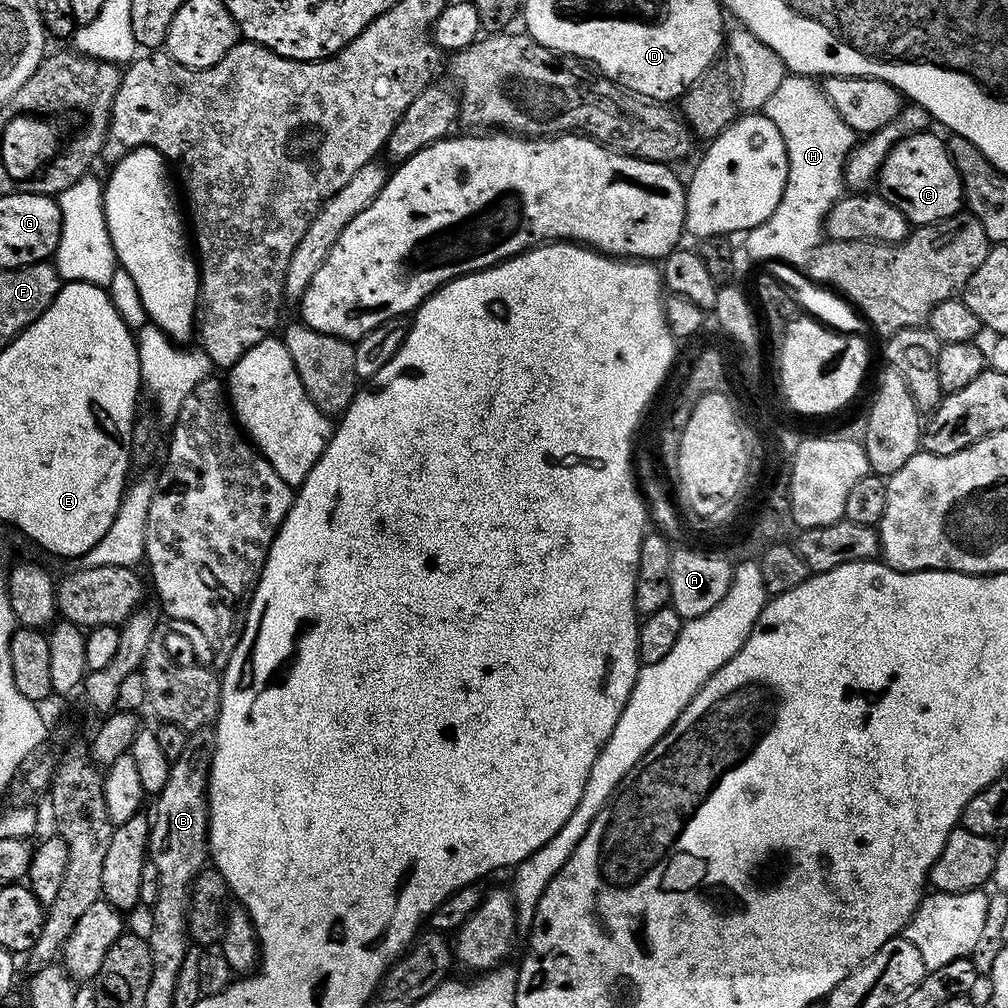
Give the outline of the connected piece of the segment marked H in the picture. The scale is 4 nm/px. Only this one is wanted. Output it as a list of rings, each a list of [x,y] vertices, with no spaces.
[[[785,74],[778,90],[774,90],[774,94],[770,94],[764,103],[762,115],[770,118],[770,122],[778,126],[778,134],[782,134],[788,159],[788,185],[782,190],[778,206],[774,206],[774,214],[770,214],[766,222],[747,229],[745,236],[748,237],[744,240],[744,248],[752,260],[785,260],[788,264],[803,265],[814,246],[825,239],[824,220],[845,191],[844,164],[858,143],[858,133],[834,108],[823,87],[815,79],[799,74]]]

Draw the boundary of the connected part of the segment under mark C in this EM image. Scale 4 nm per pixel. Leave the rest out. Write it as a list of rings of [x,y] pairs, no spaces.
[[[932,130],[902,138],[890,154],[886,154],[880,167],[878,192],[886,198],[886,202],[890,202],[890,206],[898,206],[912,226],[945,220],[965,207],[964,187],[948,153],[945,137],[935,136]]]

